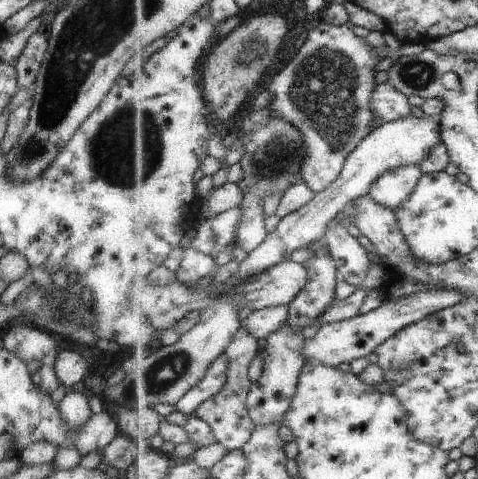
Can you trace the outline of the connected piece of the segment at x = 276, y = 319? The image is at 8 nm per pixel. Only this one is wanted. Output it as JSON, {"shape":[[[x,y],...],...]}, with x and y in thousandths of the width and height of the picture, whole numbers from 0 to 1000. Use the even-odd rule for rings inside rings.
{"shape":[[[584,637],[577,641],[554,641],[525,651],[508,670],[515,685],[542,710],[559,706],[584,683],[603,676],[605,639]]]}

